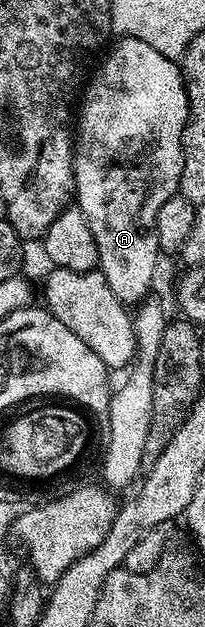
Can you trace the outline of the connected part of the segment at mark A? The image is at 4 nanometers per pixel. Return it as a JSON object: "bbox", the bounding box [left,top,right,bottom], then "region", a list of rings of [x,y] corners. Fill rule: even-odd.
{"bbox":[74,36,188,306],"region":[[[125,36],[115,42],[117,44],[113,48],[111,45],[99,61],[96,77],[94,72],[82,92],[84,105],[81,108],[79,105],[78,123],[74,128],[74,200],[82,214],[86,214],[90,234],[94,234],[94,242],[98,242],[98,271],[123,304],[136,306],[151,293],[148,291],[156,276],[156,263],[162,260],[156,233],[158,210],[166,198],[177,195],[180,190],[188,95],[184,89],[184,74],[177,61],[158,54],[158,50],[146,46],[146,42],[138,42],[138,38]]]}

